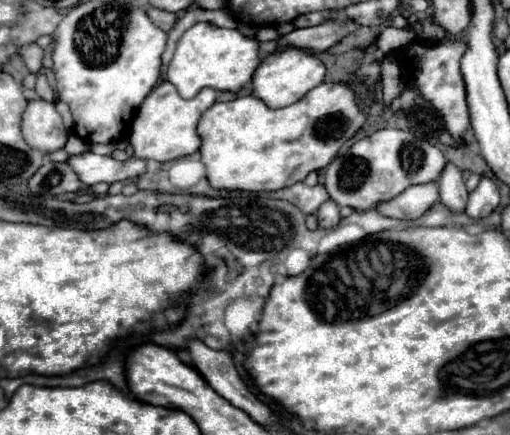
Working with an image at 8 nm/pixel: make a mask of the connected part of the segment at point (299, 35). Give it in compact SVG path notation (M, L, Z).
M344 19L342 23L326 21L322 25L316 25L316 27L294 29L292 33L282 35L276 41L260 43L260 51L266 55L272 55L280 47L296 47L296 49L304 49L304 51L312 51L312 53L322 53L322 51L330 49L332 45L336 45L342 37L352 33L356 27L358 25L350 19Z

